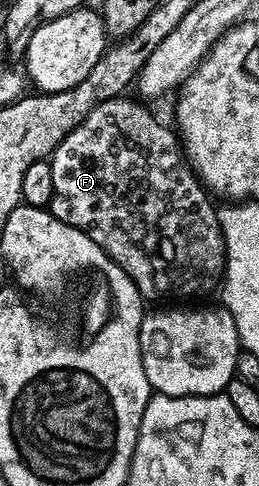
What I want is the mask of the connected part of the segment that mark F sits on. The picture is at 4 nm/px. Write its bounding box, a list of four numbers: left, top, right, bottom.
[50,97,226,300]

